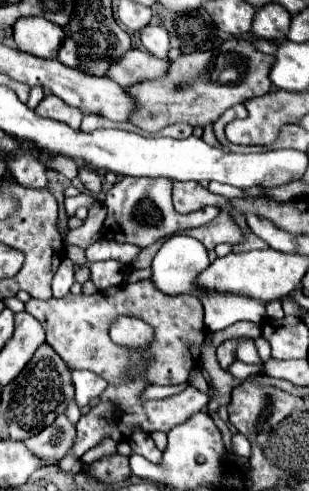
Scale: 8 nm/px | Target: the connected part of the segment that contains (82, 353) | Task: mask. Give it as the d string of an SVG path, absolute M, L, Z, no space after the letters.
M149 279L109 287L105 291L97 291L95 295L69 293L61 299L29 299L25 303L25 311L43 323L47 343L71 369L93 371L111 385L123 383L127 379L127 367L133 367L143 359L139 351L133 353L131 349L109 339L109 323L121 315L135 315L137 319L149 323L155 331L151 341L151 363L147 367L147 381L151 381L151 385L187 383L205 339L201 301L191 295L165 295L163 291L157 291Z

